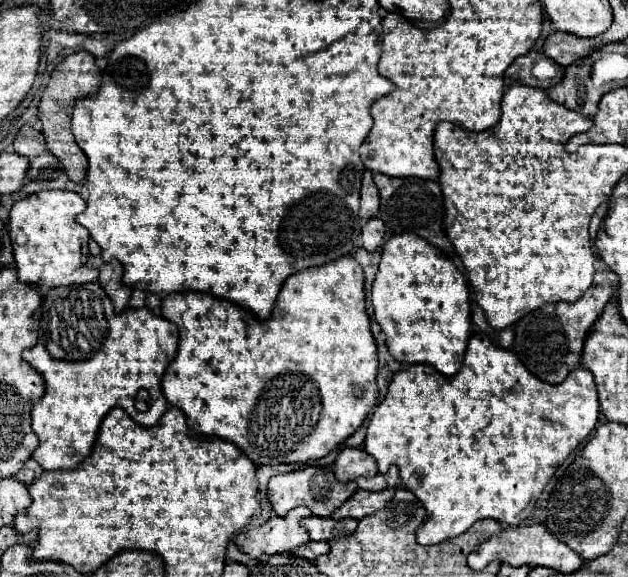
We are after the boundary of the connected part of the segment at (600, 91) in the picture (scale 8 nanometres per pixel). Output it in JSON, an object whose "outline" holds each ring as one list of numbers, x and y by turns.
{"outline":[[597,52,567,66,565,76,561,80,563,94,561,94,561,84,557,84,557,86,551,86,547,90,549,98,557,104,563,104,569,110,575,110,587,118,593,118,597,112,597,104,599,104,601,96,609,90,609,86,597,88,591,82,591,64,595,58,597,58]]}

